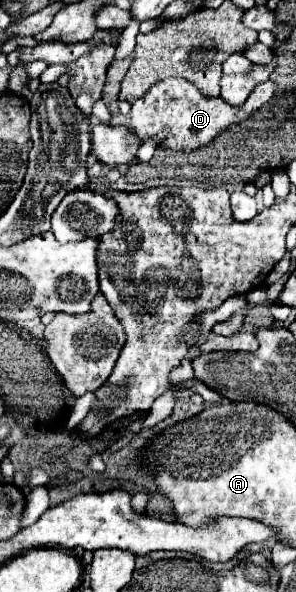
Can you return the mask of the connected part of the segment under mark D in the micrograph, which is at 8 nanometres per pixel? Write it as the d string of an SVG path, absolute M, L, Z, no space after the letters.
M168 77L154 85L146 97L140 97L130 111L130 127L140 143L154 139L160 147L168 147L170 151L194 151L206 143L210 143L220 131L246 121L254 111L258 111L276 91L274 81L264 81L250 93L244 105L230 105L222 97L206 97L192 83Z

